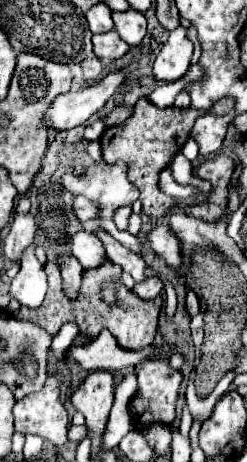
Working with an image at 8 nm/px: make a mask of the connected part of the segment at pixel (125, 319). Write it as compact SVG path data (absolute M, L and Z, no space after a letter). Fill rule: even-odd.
M104 259L104 263L98 269L88 269L84 271L84 279L82 279L82 287L76 299L68 299L63 292L63 280L59 266L47 261L44 266L48 279L48 290L44 303L40 309L20 309L18 311L18 319L20 321L32 321L36 325L40 325L46 333L56 335L60 331L60 327L64 323L76 323L80 333L78 337L84 339L84 343L92 343L102 329L110 329L112 335L118 339L118 345L126 351L142 351L144 347L148 347L156 335L156 325L158 325L158 315L164 307L162 297L154 297L150 301L138 299L132 291L128 289L120 289L118 293L118 303L108 307L106 303L100 301L100 285L108 279L116 279L120 275L120 267L114 265L110 259Z

